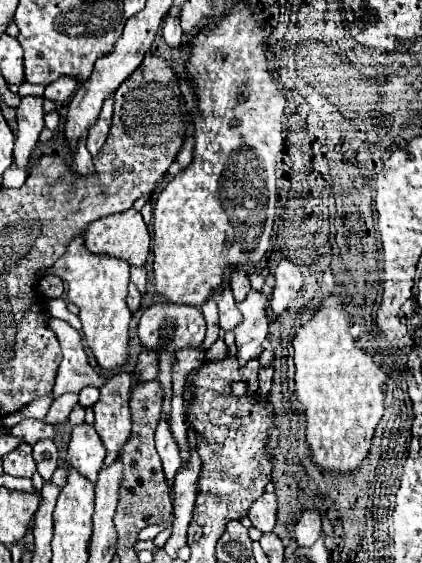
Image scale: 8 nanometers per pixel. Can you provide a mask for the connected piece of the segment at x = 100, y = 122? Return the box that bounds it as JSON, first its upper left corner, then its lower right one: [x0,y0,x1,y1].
[88,96,114,156]

